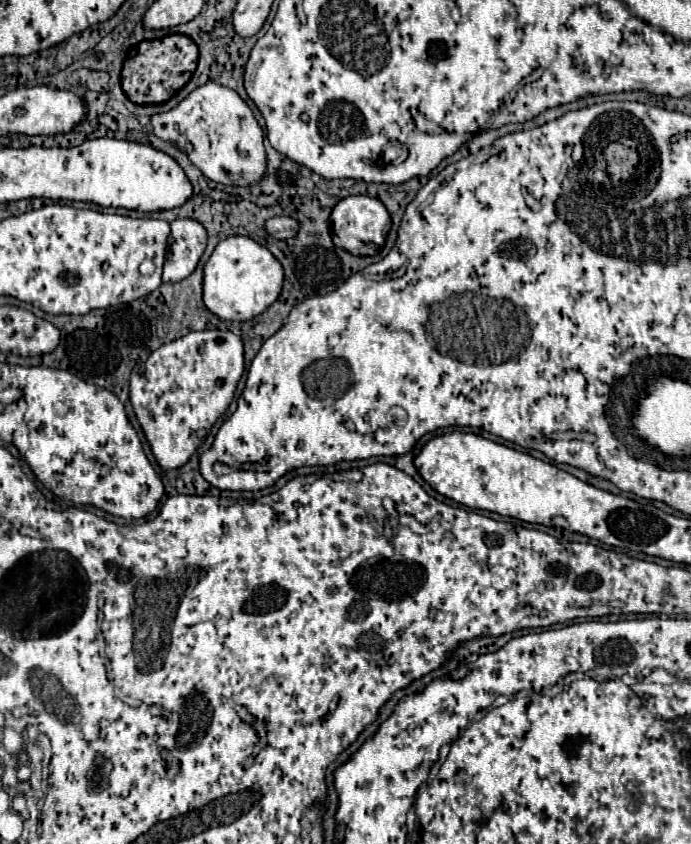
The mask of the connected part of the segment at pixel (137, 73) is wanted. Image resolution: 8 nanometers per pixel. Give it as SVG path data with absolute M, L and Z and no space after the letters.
M167 35L153 41L141 41L135 55L127 57L121 71L121 85L125 95L139 105L163 103L173 97L193 75L197 67L197 45L187 35Z

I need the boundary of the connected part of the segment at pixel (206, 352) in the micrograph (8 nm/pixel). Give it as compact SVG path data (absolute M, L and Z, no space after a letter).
M205 329L205 331L191 331L185 337L161 345L157 351L149 355L149 359L141 367L135 367L131 371L129 399L137 415L137 421L151 445L151 451L163 469L179 469L189 461L189 457L201 445L197 431L213 427L215 421L227 411L235 387L243 375L243 369L245 365L243 365L241 339L231 331Z

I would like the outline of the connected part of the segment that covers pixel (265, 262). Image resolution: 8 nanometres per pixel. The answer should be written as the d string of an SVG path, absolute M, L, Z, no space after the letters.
M231 235L215 247L205 265L203 301L205 307L225 321L249 321L271 307L283 289L283 265L273 253L251 237Z

